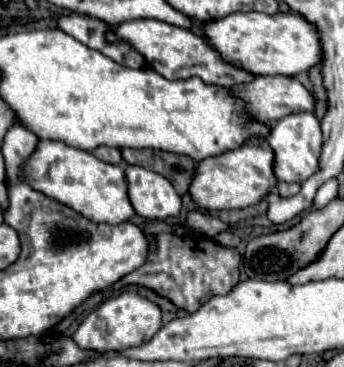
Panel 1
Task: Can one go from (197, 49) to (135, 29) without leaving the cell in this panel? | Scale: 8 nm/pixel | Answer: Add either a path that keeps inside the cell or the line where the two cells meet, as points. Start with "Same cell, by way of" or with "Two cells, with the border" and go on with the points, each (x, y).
Same cell, by way of (199, 51), (189, 48)

